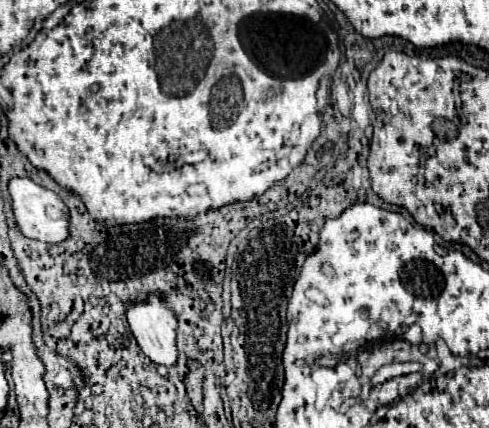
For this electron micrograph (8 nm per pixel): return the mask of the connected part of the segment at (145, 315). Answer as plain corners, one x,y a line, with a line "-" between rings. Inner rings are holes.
149,293
145,301
141,303
133,303
127,309
127,323
131,327
133,337
137,339
141,351
145,353
145,357
149,357
153,363
157,365
165,365
165,367
173,367
177,365
179,359
179,349
177,349
177,315
175,311
167,305
167,301
157,293

